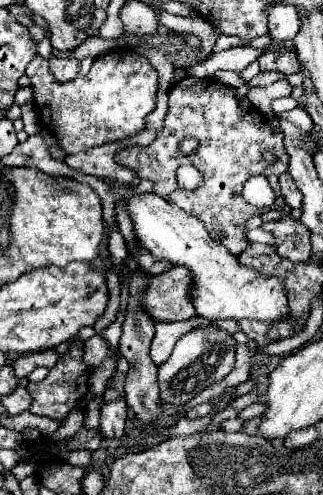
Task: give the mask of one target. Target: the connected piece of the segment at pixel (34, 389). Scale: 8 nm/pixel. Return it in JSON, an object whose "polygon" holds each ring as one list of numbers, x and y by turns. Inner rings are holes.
{"polygon":[[72,344,72,348,62,356,62,360,50,368,48,376,42,382,30,382,26,388,32,396,32,404,30,404,30,412,38,414,38,416,48,416,52,420,64,420,64,416,68,416,68,412,78,404,78,400,82,400,88,392,88,380,90,380,90,368,82,362,82,344]]}

